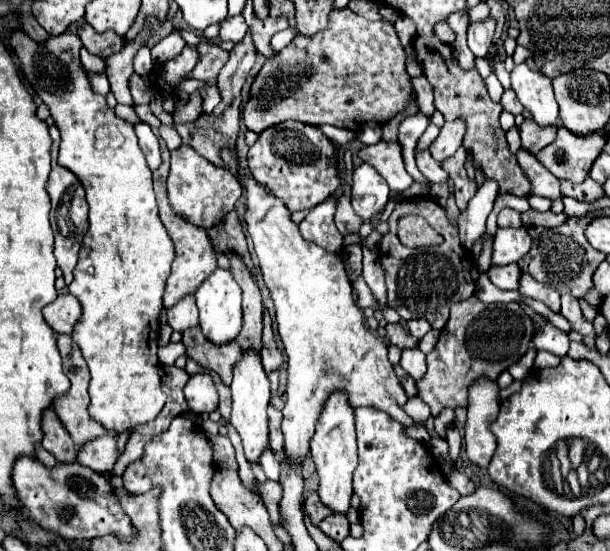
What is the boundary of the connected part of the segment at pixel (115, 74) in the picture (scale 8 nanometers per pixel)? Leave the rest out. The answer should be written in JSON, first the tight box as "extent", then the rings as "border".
{"extent":[105,31,149,105],"border":[[[143,31],[135,41],[125,43],[123,51],[105,59],[105,73],[111,83],[111,93],[115,95],[117,103],[121,103],[121,105],[133,103],[131,93],[129,93],[129,77],[133,73],[133,55],[145,43],[147,35],[149,35],[149,31]]]}

